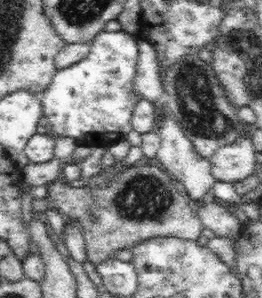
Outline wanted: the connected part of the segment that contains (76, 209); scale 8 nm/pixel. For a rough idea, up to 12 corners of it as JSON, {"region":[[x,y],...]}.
{"region":[[134,165],[112,185],[51,182],[54,207],[82,225],[87,260],[154,236],[195,242],[174,178]]}

